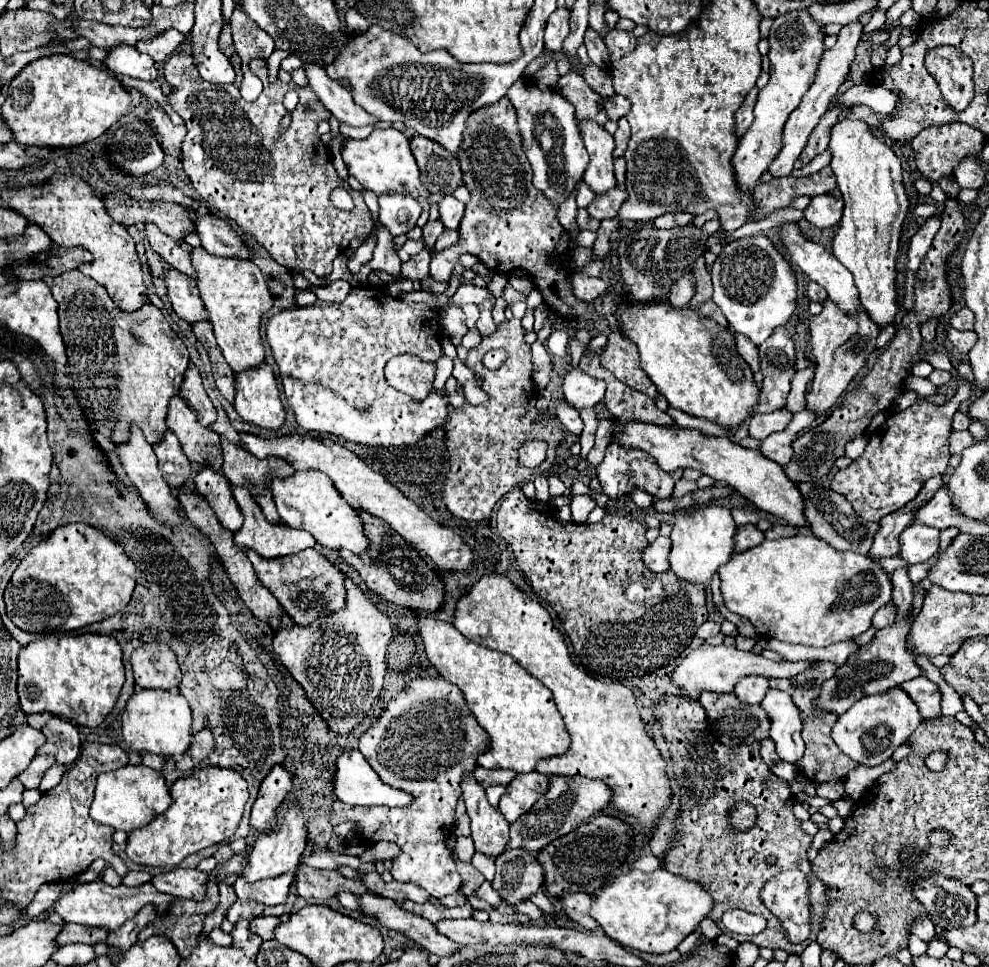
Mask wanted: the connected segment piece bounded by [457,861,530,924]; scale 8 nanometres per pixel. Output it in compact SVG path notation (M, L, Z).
M457 861L457 871L459 871L459 875L463 877L463 885L461 885L461 889L463 889L463 893L465 893L465 897L467 897L467 901L475 907L475 909L483 909L483 911L487 911L491 917L489 917L489 921L493 921L493 923L511 923L518 922L520 924L525 924L530 921L530 919L521 913L516 913L513 915L509 915L509 917L503 917L503 915L499 915L491 905L487 905L485 901L481 901L481 899L477 899L477 897L473 897L473 893L475 893L475 889L485 881L483 879L483 875L479 875L479 871L471 865L471 863L461 863L461 861Z

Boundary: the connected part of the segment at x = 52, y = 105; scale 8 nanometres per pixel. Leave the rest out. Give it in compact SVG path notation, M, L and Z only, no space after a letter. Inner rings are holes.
M51 55L51 57L41 57L41 59L33 61L33 63L29 63L29 65L9 83L9 87L7 87L7 99L5 99L3 109L1 109L1 119L7 123L7 127L11 129L13 137L15 137L15 141L17 141L21 147L75 147L75 145L83 145L83 143L87 143L87 141L93 141L93 139L101 137L113 123L117 123L117 121L127 113L129 107L131 107L131 97L129 97L129 93L121 87L121 83L119 83L117 79L113 79L111 75L107 75L107 73L101 71L101 69L91 67L91 65L85 63L85 61L77 61L77 59L71 57L71 55Z

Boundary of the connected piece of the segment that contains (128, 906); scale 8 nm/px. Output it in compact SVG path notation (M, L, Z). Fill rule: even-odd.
M95 879L91 883L77 883L75 889L69 889L63 895L59 895L53 909L65 921L85 925L85 927L105 927L109 931L115 931L127 919L135 917L135 913L147 903L153 903L157 907L157 913L163 915L169 907L171 899L175 899L175 897L167 897L167 895L159 893L151 883L143 883L139 887L127 887L121 883L119 887L111 887L111 885L103 883L101 879Z

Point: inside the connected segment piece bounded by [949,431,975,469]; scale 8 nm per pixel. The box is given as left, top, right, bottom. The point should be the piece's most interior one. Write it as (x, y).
(958, 441)

